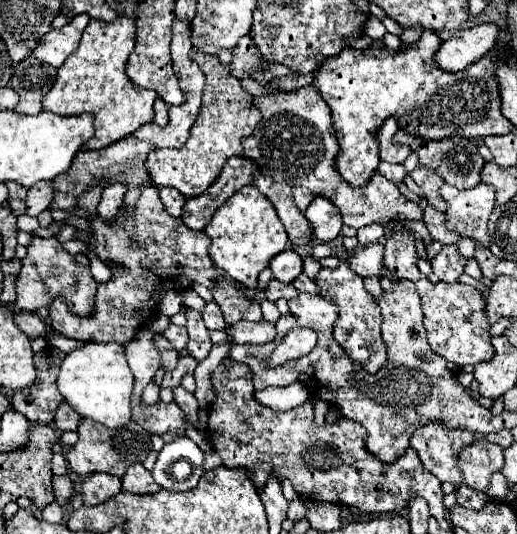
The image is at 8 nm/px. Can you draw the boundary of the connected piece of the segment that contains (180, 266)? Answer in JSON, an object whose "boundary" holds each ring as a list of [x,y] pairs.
{"boundary":[[[143,187],[133,215],[123,217],[123,213],[119,213],[119,217],[113,223],[105,223],[97,217],[95,221],[91,221],[91,227],[95,235],[95,245],[89,241],[89,237],[83,231],[79,231],[77,237],[87,241],[103,263],[117,261],[127,271],[113,269],[113,279],[107,283],[99,283],[93,315],[87,317],[71,315],[65,301],[55,299],[51,303],[49,317],[53,321],[51,323],[53,329],[59,331],[61,335],[79,341],[127,343],[133,339],[131,335],[135,327],[145,327],[147,321],[155,315],[157,301],[165,291],[169,289],[183,291],[193,283],[201,283],[213,293],[215,301],[223,311],[227,325],[237,323],[241,319],[247,321],[261,319],[259,303],[251,301],[241,289],[237,289],[231,281],[227,281],[227,275],[223,271],[219,271],[213,265],[209,257],[211,237],[205,231],[191,231],[189,227],[185,227],[185,223],[181,223],[181,219],[167,215],[159,199],[159,191],[155,187]]]}

